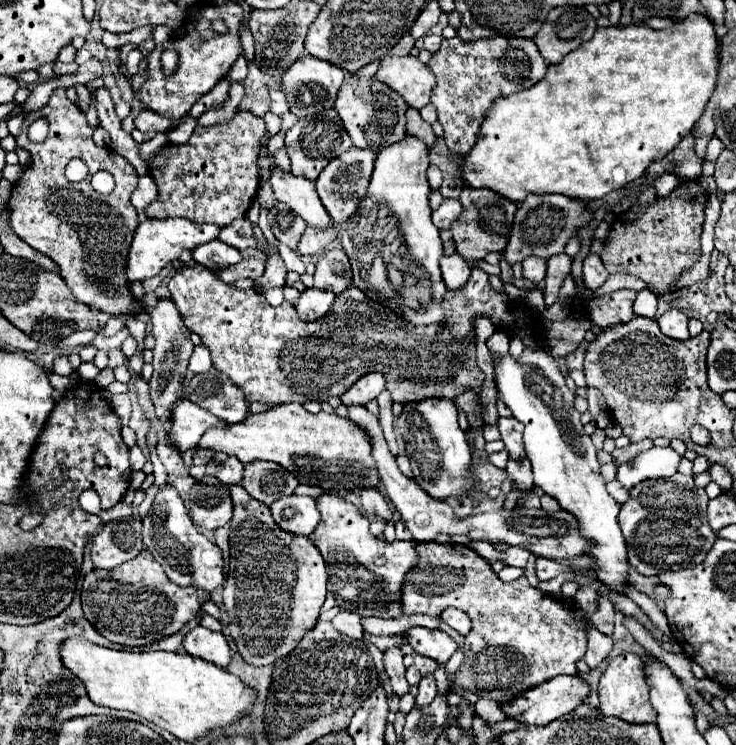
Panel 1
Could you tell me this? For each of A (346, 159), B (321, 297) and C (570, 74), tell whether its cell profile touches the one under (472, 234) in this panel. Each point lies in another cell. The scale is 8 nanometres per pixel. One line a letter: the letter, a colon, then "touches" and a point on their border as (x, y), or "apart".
A: apart
B: apart
C: touches (493, 192)

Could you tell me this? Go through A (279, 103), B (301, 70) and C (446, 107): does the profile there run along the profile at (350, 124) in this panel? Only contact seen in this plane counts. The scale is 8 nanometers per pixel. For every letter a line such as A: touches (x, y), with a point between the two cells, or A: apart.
A: apart
B: touches (339, 89)
C: apart

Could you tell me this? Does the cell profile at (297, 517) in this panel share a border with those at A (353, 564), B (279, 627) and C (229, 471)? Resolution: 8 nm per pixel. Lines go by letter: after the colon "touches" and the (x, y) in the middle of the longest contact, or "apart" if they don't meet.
A: touches (319, 519)
B: touches (281, 528)
C: apart

